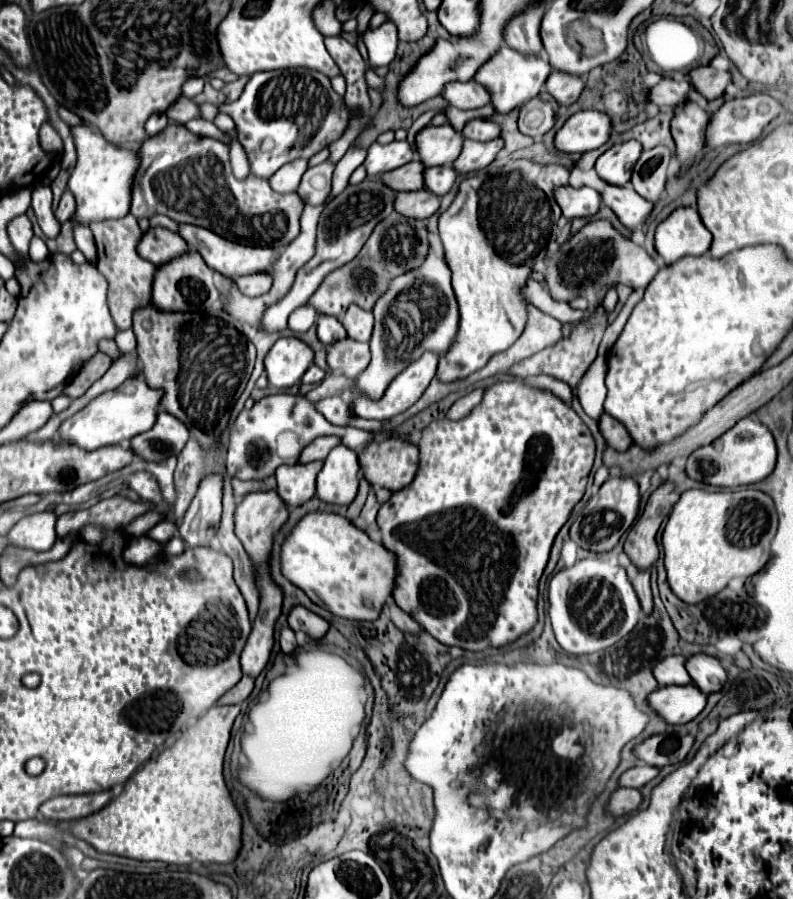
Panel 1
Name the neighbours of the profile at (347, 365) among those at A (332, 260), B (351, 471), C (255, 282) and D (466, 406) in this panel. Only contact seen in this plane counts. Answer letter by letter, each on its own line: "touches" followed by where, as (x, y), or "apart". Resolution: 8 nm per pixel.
A: apart
B: apart
C: apart
D: apart

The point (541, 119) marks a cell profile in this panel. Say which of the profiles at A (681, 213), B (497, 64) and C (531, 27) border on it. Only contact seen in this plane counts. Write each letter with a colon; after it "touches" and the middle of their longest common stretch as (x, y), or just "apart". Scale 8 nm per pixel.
A: apart
B: touches (531, 98)
C: apart

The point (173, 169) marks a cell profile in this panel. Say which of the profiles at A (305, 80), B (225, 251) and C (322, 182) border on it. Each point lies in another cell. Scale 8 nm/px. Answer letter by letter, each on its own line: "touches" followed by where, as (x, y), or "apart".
A: touches (258, 176)
B: touches (223, 237)
C: touches (300, 198)

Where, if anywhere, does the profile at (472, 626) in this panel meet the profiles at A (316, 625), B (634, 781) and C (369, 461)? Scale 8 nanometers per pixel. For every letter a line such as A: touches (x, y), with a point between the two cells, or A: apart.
A: apart
B: apart
C: touches (415, 469)

